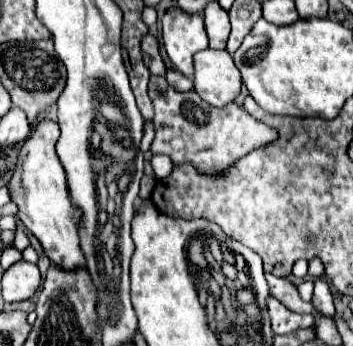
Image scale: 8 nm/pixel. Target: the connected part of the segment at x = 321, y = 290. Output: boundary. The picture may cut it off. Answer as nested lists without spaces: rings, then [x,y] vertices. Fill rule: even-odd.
[[[316,280],[312,304],[314,304],[314,308],[316,308],[316,312],[318,312],[320,316],[334,318],[334,302],[332,302],[332,294],[330,294],[330,288],[328,288],[328,284],[326,284],[324,280]]]

